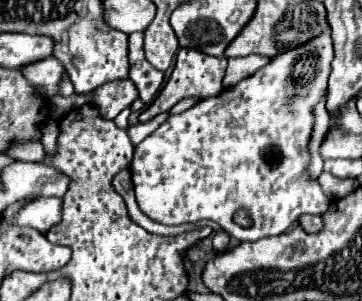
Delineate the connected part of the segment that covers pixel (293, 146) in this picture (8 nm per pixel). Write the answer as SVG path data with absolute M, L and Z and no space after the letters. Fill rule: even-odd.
M319 35L313 43L305 43L305 47L295 47L293 51L285 51L285 55L273 57L261 71L225 89L221 95L203 99L181 115L171 115L135 147L131 177L139 209L161 225L215 221L239 241L281 235L297 223L297 217L303 213L321 215L325 207L329 207L329 199L323 195L319 183L309 181L305 175L305 145L311 137L311 109L327 89L331 59L331 35ZM237 211L245 211L251 217L249 227L241 227L233 221Z

